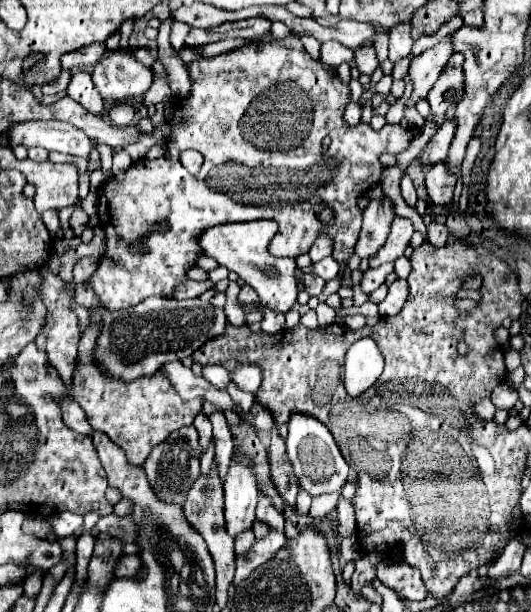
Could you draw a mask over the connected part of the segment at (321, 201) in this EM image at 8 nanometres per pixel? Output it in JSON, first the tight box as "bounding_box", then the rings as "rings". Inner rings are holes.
{"bounding_box":[88,37,414,311],"rings":[[[288,37],[288,39],[280,39],[280,41],[272,41],[272,43],[252,43],[252,45],[248,45],[248,47],[240,47],[240,49],[234,49],[234,51],[230,51],[230,53],[224,53],[224,55],[194,59],[194,61],[190,61],[186,67],[188,67],[188,73],[190,73],[190,83],[192,83],[192,87],[190,87],[190,95],[184,97],[184,99],[180,99],[178,109],[170,115],[170,121],[168,121],[168,125],[170,125],[170,137],[168,137],[168,153],[170,153],[170,157],[168,157],[168,159],[145,159],[144,161],[140,159],[137,162],[133,162],[132,165],[130,165],[130,169],[126,169],[124,173],[112,175],[112,177],[102,185],[102,189],[100,189],[98,217],[100,217],[100,227],[106,231],[106,239],[108,239],[106,259],[108,259],[108,261],[112,259],[114,265],[116,265],[116,269],[96,269],[96,273],[88,279],[88,283],[92,285],[92,289],[94,289],[94,293],[98,295],[100,303],[102,303],[106,309],[110,309],[110,311],[128,309],[128,307],[138,305],[142,299],[152,297],[152,295],[170,297],[172,289],[174,289],[178,283],[182,283],[182,281],[186,279],[186,269],[192,267],[194,261],[196,261],[196,257],[202,253],[200,247],[198,247],[198,243],[196,243],[196,237],[198,237],[204,229],[208,229],[208,227],[212,227],[212,225],[220,225],[220,223],[254,221],[254,219],[274,219],[274,221],[278,223],[278,233],[276,233],[276,237],[274,237],[274,241],[272,241],[272,245],[270,245],[270,253],[276,255],[276,257],[298,257],[298,255],[302,255],[302,253],[308,253],[310,247],[312,247],[312,243],[316,241],[316,237],[320,237],[322,233],[326,233],[326,235],[334,241],[332,257],[336,259],[336,263],[346,263],[346,261],[350,259],[350,255],[354,253],[354,245],[356,245],[356,241],[358,241],[360,223],[362,223],[362,211],[360,211],[360,207],[358,207],[358,199],[360,199],[364,193],[368,193],[368,189],[372,189],[374,185],[378,185],[380,179],[382,179],[382,173],[384,173],[384,165],[380,163],[380,155],[382,155],[382,153],[396,153],[396,155],[398,155],[398,153],[406,151],[406,149],[410,147],[412,139],[414,139],[414,131],[412,131],[410,127],[402,129],[400,125],[384,125],[380,131],[374,131],[374,129],[370,127],[370,123],[364,123],[364,121],[360,121],[360,123],[354,125],[354,127],[348,125],[348,123],[344,125],[344,109],[346,109],[346,105],[350,103],[350,87],[348,87],[348,83],[344,83],[344,81],[340,79],[334,67],[328,67],[328,65],[324,65],[324,63],[320,63],[320,61],[314,61],[312,57],[310,57],[310,61],[306,63],[306,51],[304,51],[304,47],[302,47],[302,43],[300,43],[298,37]],[[308,119],[322,119],[322,137],[318,135],[318,131],[306,131]],[[324,137],[330,137],[330,145],[328,145],[326,151],[322,149],[322,139],[324,139]],[[186,149],[196,149],[196,151],[200,151],[200,153],[204,155],[204,165],[202,165],[202,169],[200,169],[200,175],[196,175],[196,177],[190,175],[190,173],[180,165],[180,161],[178,161],[178,155],[180,155],[182,151],[186,151]],[[324,161],[326,161],[326,163],[328,163],[328,161],[336,161],[336,163],[334,163],[334,173],[332,173],[332,169],[326,167]],[[316,163],[318,163],[318,177],[312,175],[314,171],[310,171],[310,167],[316,165]],[[322,205],[332,207],[334,213],[336,213],[336,223],[330,225],[330,227],[322,225],[322,223],[318,221],[318,217],[316,217],[316,213],[318,213],[318,209],[320,209]],[[160,221],[168,221],[168,229],[166,229],[166,231],[152,229],[152,227],[154,227],[156,223],[160,223]],[[138,237],[146,237],[146,243],[148,243],[148,249],[150,249],[148,255],[138,255],[138,253],[132,251],[132,247],[134,247],[134,243],[138,241]]]}

